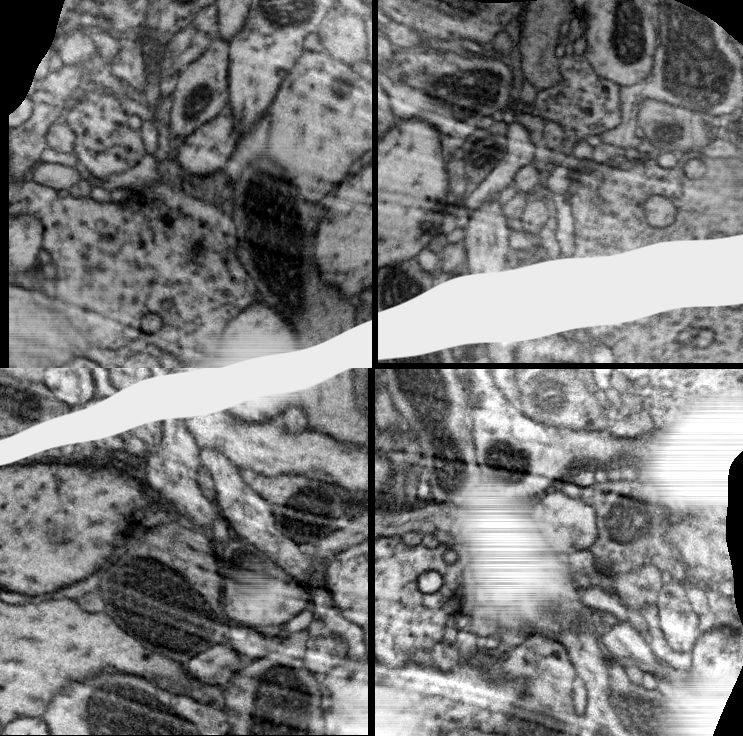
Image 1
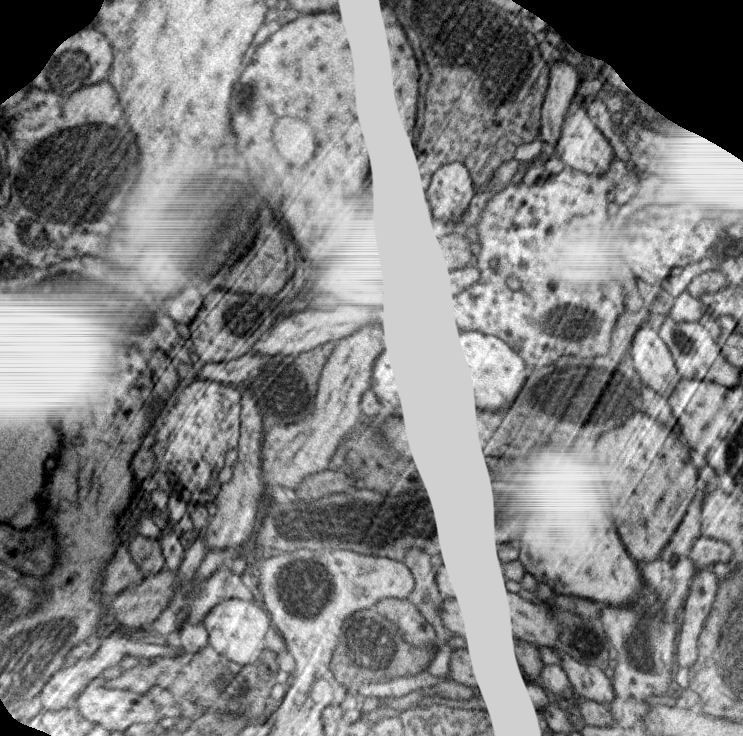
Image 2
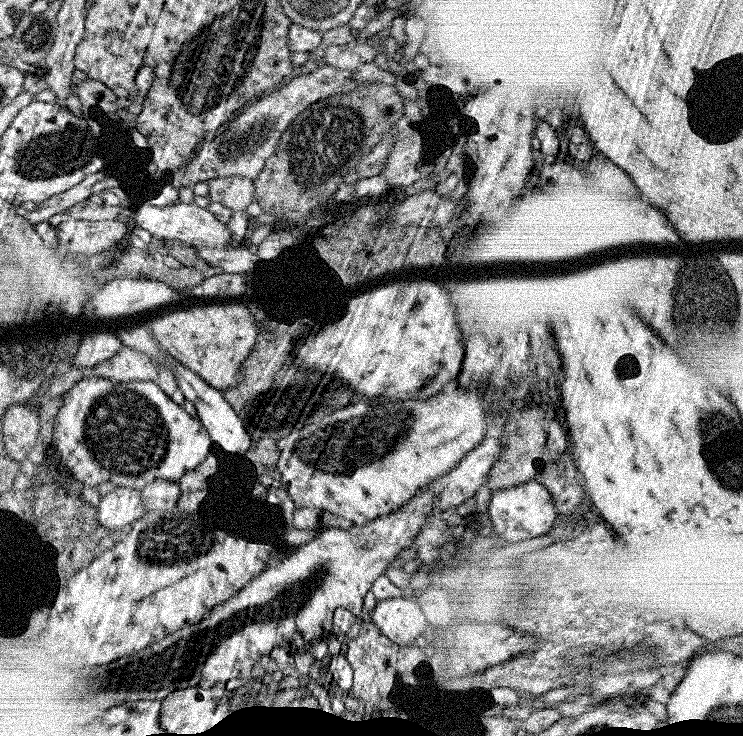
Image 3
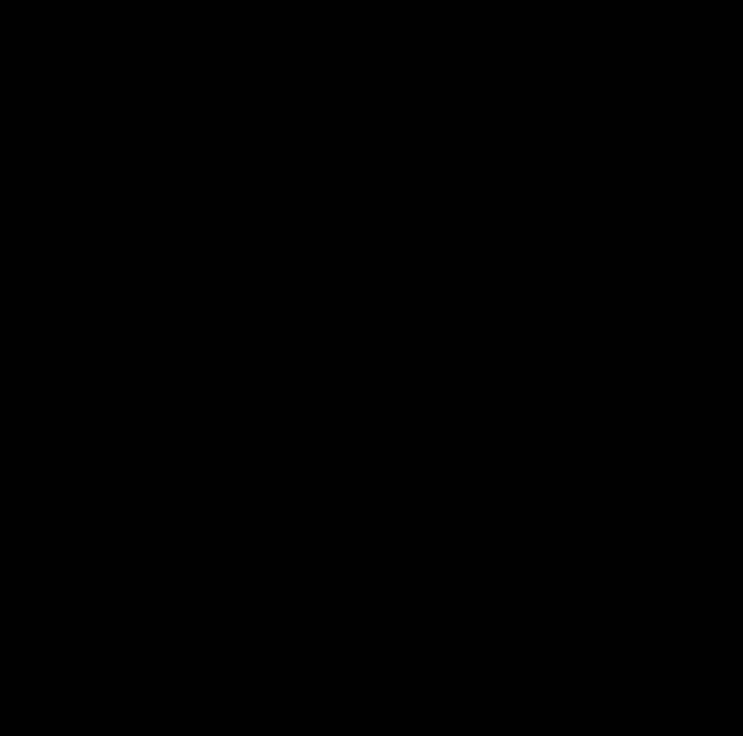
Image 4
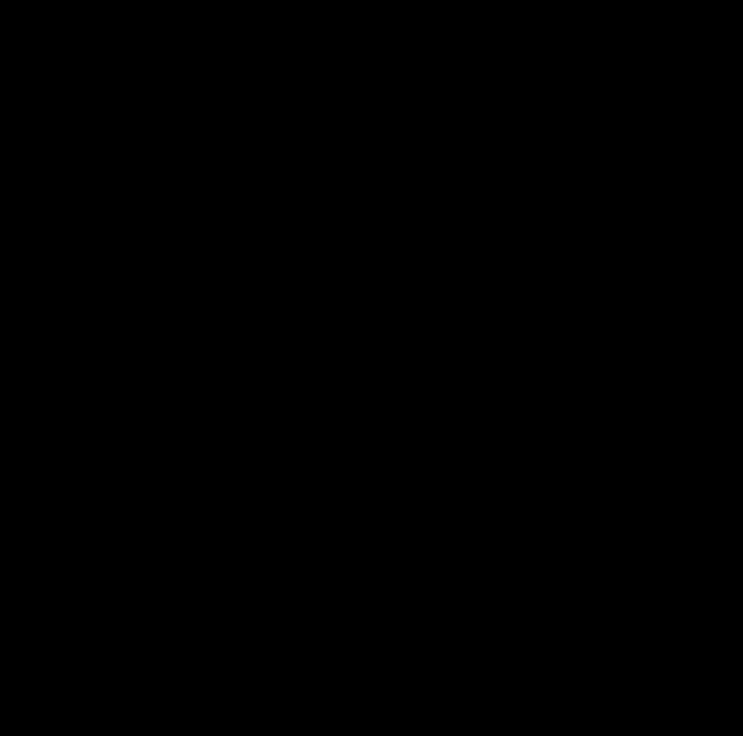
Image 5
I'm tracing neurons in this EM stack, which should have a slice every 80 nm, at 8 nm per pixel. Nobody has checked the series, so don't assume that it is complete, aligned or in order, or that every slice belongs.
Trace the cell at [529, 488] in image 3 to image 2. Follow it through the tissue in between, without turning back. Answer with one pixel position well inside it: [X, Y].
[451, 191]

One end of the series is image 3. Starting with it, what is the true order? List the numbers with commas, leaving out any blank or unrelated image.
3, 2, 1

